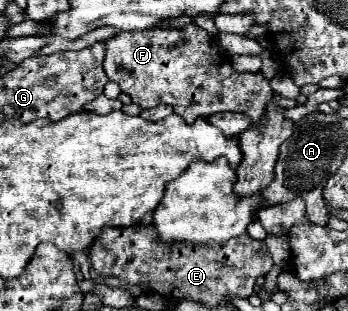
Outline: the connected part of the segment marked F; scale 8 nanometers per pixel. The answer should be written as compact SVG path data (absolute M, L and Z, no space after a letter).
M190 23L182 31L178 29L152 29L152 31L128 31L106 41L104 71L110 81L118 83L122 93L132 97L132 103L148 109L158 103L174 107L174 113L182 115L186 123L198 117L208 117L220 111L246 113L254 123L264 117L264 107L272 99L274 91L264 75L236 73L228 55L216 45L216 39Z

